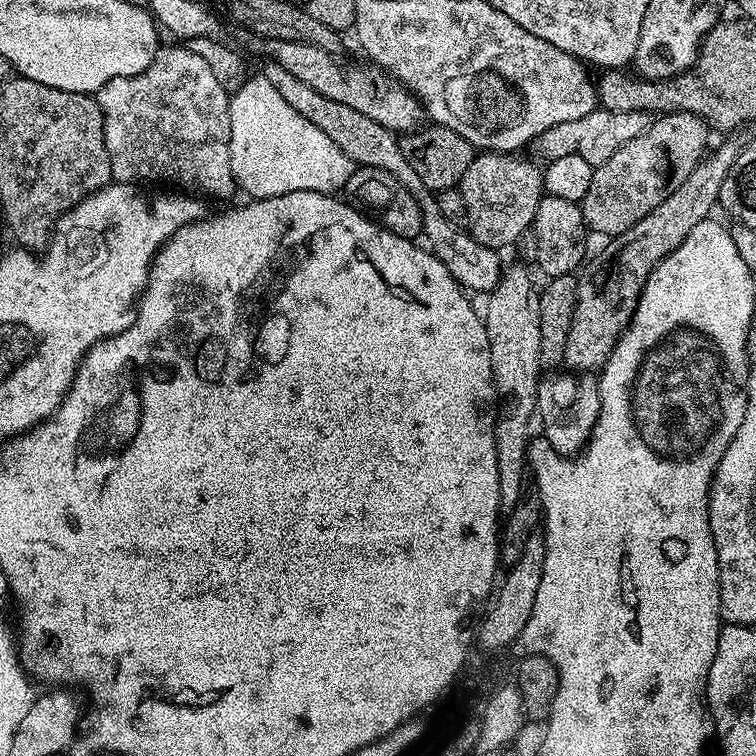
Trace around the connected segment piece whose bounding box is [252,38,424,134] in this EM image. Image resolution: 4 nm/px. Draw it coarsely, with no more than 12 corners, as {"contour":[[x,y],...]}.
{"contour":[[306,42],[253,50],[319,94],[392,133],[413,133],[423,105],[376,65],[342,66]]}

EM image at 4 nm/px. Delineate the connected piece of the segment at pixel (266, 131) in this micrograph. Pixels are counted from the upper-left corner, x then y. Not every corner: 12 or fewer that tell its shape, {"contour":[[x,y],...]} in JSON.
{"contour":[[263,74],[228,101],[230,170],[258,200],[339,193],[352,160]]}

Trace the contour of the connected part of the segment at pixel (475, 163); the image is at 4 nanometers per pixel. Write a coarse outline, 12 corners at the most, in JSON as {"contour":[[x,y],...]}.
{"contour":[[484,150],[458,187],[466,228],[515,245],[546,194],[541,165]]}

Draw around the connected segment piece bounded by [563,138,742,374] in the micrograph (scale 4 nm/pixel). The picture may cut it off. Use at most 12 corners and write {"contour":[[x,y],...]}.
{"contour":[[724,138],[579,277],[565,369],[610,358],[650,274],[713,215],[741,141]]}

